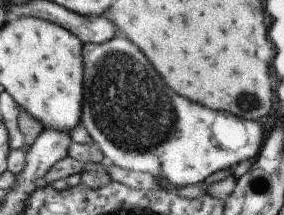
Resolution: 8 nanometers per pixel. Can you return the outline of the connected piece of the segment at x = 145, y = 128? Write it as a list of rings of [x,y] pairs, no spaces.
[[[114,37],[101,44],[84,45],[85,92],[81,123],[90,132],[93,141],[107,157],[107,162],[122,169],[148,172],[160,179],[167,179],[172,188],[185,188],[206,183],[208,177],[217,176],[220,170],[232,167],[256,157],[266,139],[262,125],[246,121],[232,113],[210,111],[208,107],[180,97],[172,91],[146,55],[128,39]]]

